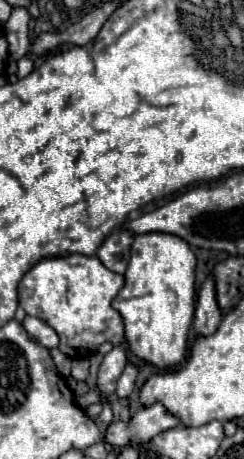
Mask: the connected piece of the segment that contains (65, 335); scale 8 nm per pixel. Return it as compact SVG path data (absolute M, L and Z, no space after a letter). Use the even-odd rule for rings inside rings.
M92 255L52 257L36 263L18 285L20 307L34 317L42 317L60 337L60 349L70 359L82 359L94 353L102 343L122 345L124 319L112 309L112 299L124 287L124 277L106 269L102 261ZM86 349L86 351L76 351Z

